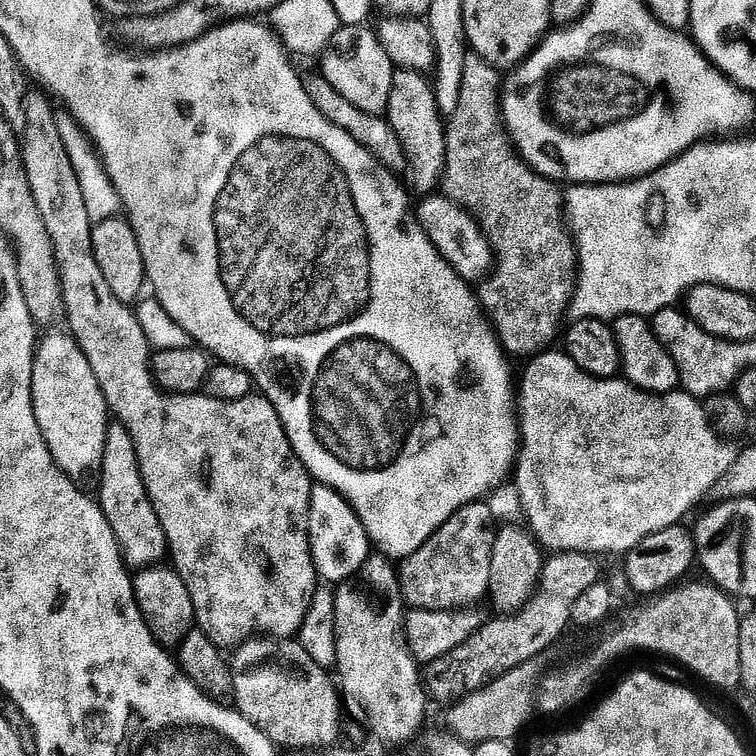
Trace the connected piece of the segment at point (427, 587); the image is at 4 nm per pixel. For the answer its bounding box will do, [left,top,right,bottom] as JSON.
[398,502,498,612]

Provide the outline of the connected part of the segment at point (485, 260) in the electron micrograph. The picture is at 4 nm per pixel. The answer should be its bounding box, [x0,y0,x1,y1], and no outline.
[415,194,494,282]

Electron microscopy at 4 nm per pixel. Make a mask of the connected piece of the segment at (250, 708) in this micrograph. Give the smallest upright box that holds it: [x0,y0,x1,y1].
[234,642,342,750]

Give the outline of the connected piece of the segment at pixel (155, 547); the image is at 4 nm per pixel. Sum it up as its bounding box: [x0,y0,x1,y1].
[98,422,169,570]

